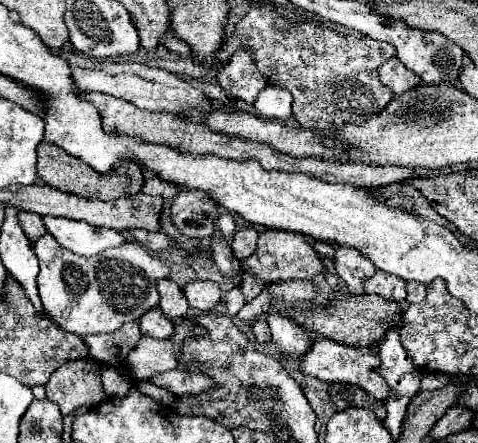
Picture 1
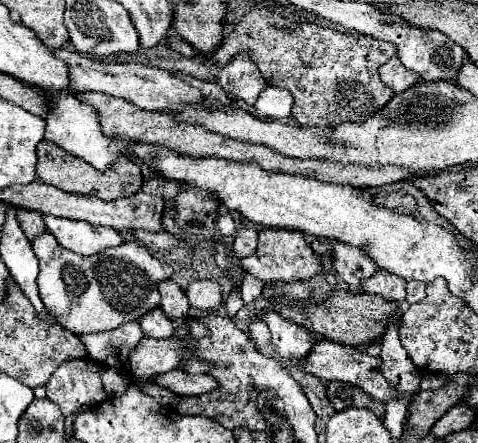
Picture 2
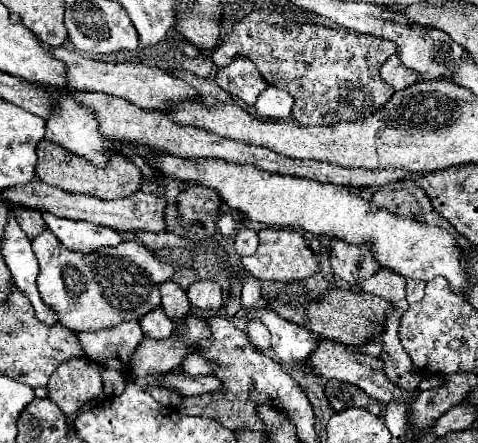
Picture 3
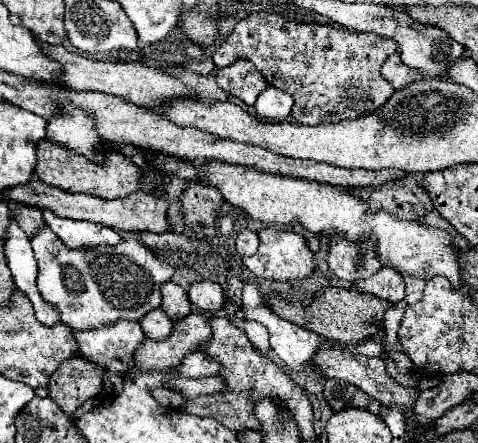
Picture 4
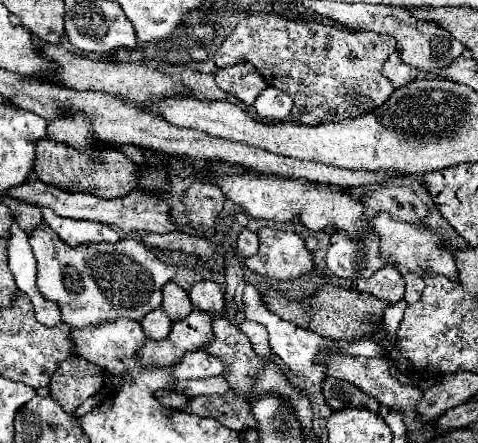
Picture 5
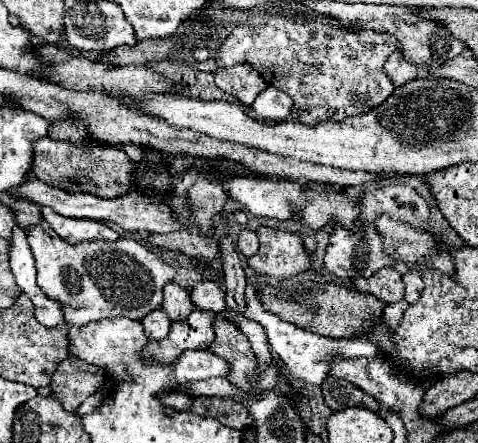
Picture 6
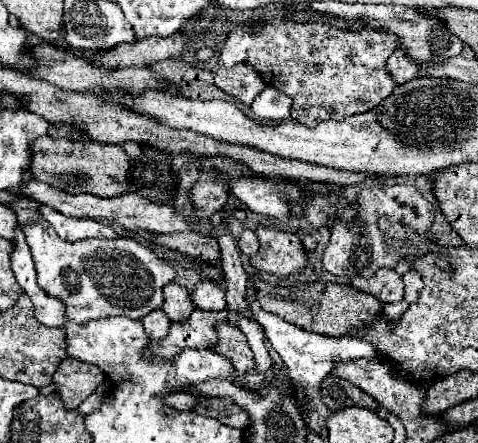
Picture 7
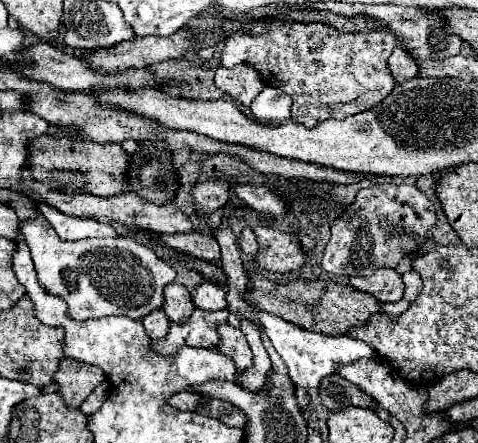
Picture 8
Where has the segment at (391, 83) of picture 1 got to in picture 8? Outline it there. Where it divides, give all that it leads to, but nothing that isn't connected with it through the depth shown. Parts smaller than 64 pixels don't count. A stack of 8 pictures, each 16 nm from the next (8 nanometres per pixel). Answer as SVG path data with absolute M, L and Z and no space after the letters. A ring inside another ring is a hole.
M402 46L394 48L394 52L392 52L390 60L388 60L388 66L390 66L396 82L410 80L410 78L414 78L418 74L418 66L416 66L414 58Z

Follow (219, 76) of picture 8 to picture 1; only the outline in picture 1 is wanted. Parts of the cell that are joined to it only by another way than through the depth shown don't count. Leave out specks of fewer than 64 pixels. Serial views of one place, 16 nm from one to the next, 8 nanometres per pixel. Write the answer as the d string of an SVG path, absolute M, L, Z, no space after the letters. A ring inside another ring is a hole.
M238 50L230 62L218 70L218 84L246 104L254 104L258 92L266 88L266 80L262 78L248 50Z

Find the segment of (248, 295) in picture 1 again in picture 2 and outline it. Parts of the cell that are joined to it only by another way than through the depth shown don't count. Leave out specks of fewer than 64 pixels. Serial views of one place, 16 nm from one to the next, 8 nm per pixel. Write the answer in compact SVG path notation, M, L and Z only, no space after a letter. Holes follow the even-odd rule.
M244 274L244 280L242 280L242 300L244 300L244 306L250 306L252 302L258 300L258 296L262 294L262 286L264 286L264 282L258 282L250 274Z

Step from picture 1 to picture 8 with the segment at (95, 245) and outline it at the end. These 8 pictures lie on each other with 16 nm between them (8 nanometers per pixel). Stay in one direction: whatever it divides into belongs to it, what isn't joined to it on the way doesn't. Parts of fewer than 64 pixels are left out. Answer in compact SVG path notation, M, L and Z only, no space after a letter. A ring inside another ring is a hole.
M39 203L38 209L42 215L52 224L60 240L82 240L82 238L106 238L106 236L116 236L116 230L106 224L98 222L94 218L76 218L62 214L55 208Z

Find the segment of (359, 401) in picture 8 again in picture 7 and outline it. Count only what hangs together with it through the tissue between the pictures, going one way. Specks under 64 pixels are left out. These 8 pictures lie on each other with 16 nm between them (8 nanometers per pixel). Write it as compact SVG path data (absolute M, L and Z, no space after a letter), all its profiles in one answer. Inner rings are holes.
M332 374L322 380L320 396L322 396L322 402L330 410L342 410L348 406L360 406L360 408L370 408L370 410L378 408L378 402L372 396L362 392L352 382L338 378L338 376L332 376Z

